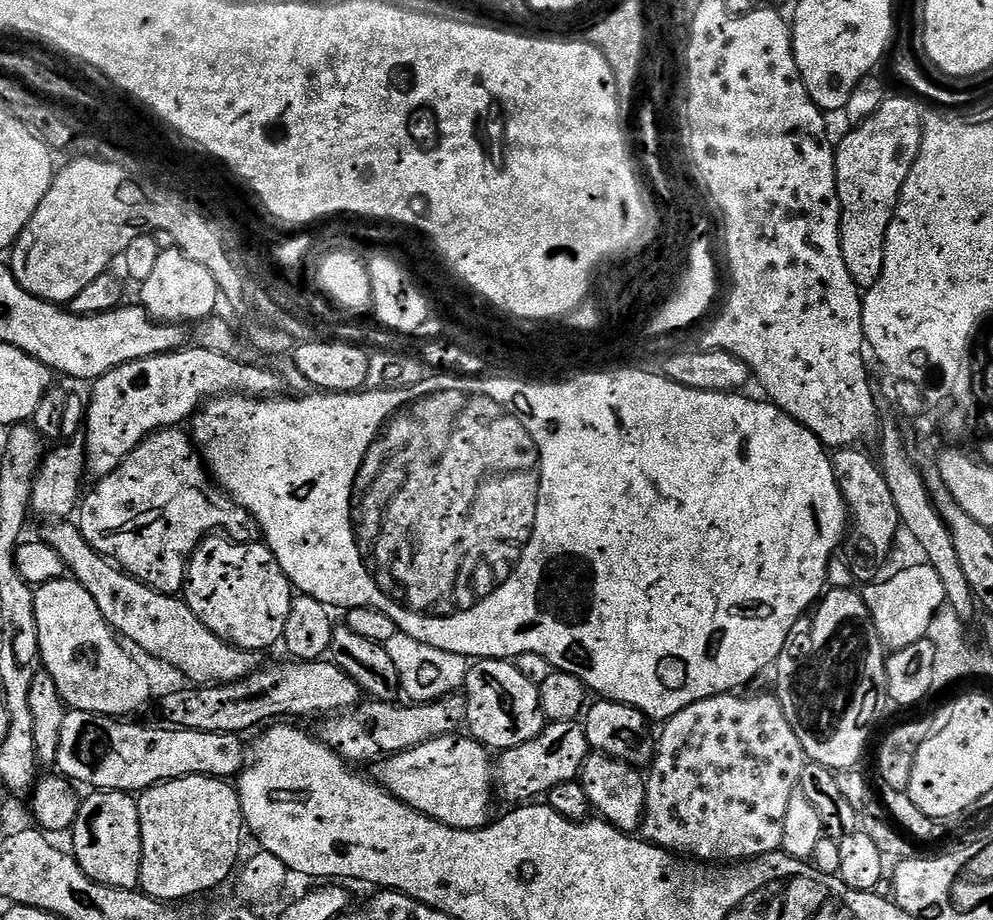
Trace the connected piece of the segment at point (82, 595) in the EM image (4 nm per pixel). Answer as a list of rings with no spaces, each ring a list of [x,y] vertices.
[[[65,578],[46,582],[36,588],[34,606],[38,614],[38,646],[43,671],[54,678],[54,686],[58,686],[58,694],[69,709],[77,708],[86,713],[103,713],[108,700],[120,700],[119,715],[132,718],[148,704],[152,696],[152,684],[144,673],[144,668],[127,652],[129,649],[118,639],[112,627],[102,618],[102,610],[98,610],[94,598],[82,585],[74,579]]]

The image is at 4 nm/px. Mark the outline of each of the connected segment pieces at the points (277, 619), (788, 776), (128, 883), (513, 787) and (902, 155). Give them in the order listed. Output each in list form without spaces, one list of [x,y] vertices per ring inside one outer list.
[[[213,534],[198,545],[196,553],[192,555],[192,561],[188,563],[188,578],[184,582],[182,599],[184,603],[190,606],[190,610],[194,610],[194,614],[198,614],[198,622],[202,622],[202,626],[206,626],[206,630],[210,630],[218,638],[222,638],[225,644],[233,644],[234,647],[241,648],[244,652],[263,654],[267,648],[272,648],[275,644],[279,645],[283,641],[284,631],[286,630],[286,618],[290,618],[290,606],[294,599],[294,589],[286,578],[282,566],[278,566],[274,554],[269,550],[267,544],[263,542],[258,544],[235,544],[223,534]]]
[[[729,694],[699,700],[694,702],[694,706],[686,706],[686,710],[671,716],[663,725],[664,733],[659,733],[656,755],[646,776],[648,789],[646,790],[646,810],[642,829],[643,839],[655,844],[657,848],[667,848],[673,854],[683,854],[685,857],[695,858],[700,862],[747,862],[758,856],[780,851],[782,822],[786,818],[790,798],[798,791],[800,779],[804,773],[806,763],[804,747],[799,742],[794,728],[787,721],[787,716],[776,694],[748,697],[740,695],[744,694]]]
[[[93,791],[92,796],[84,796],[80,802],[76,821],[71,826],[72,845],[70,851],[75,856],[80,869],[91,880],[111,888],[135,889],[140,883],[140,855],[142,838],[140,837],[140,805],[135,795],[126,792]]]
[[[571,720],[548,724],[538,734],[538,738],[522,746],[505,748],[499,753],[500,760],[498,756],[494,764],[494,780],[499,795],[501,792],[512,806],[535,801],[554,786],[576,780],[588,755],[590,749],[583,723]]]
[[[889,95],[869,120],[848,130],[852,132],[846,133],[844,141],[834,148],[842,258],[846,262],[846,270],[850,270],[850,278],[854,278],[861,290],[872,288],[882,274],[888,227],[922,142],[924,122],[919,108],[921,105],[915,99],[904,96]]]

